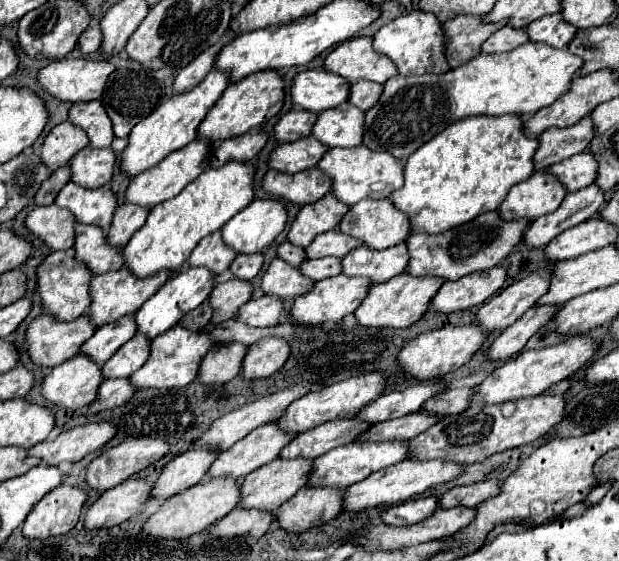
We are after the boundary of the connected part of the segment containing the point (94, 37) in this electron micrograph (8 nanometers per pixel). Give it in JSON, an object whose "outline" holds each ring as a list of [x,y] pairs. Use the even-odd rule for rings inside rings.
{"outline":[[[99,25],[89,27],[81,39],[79,39],[79,49],[83,55],[93,55],[101,45],[101,33],[99,33]]]}

